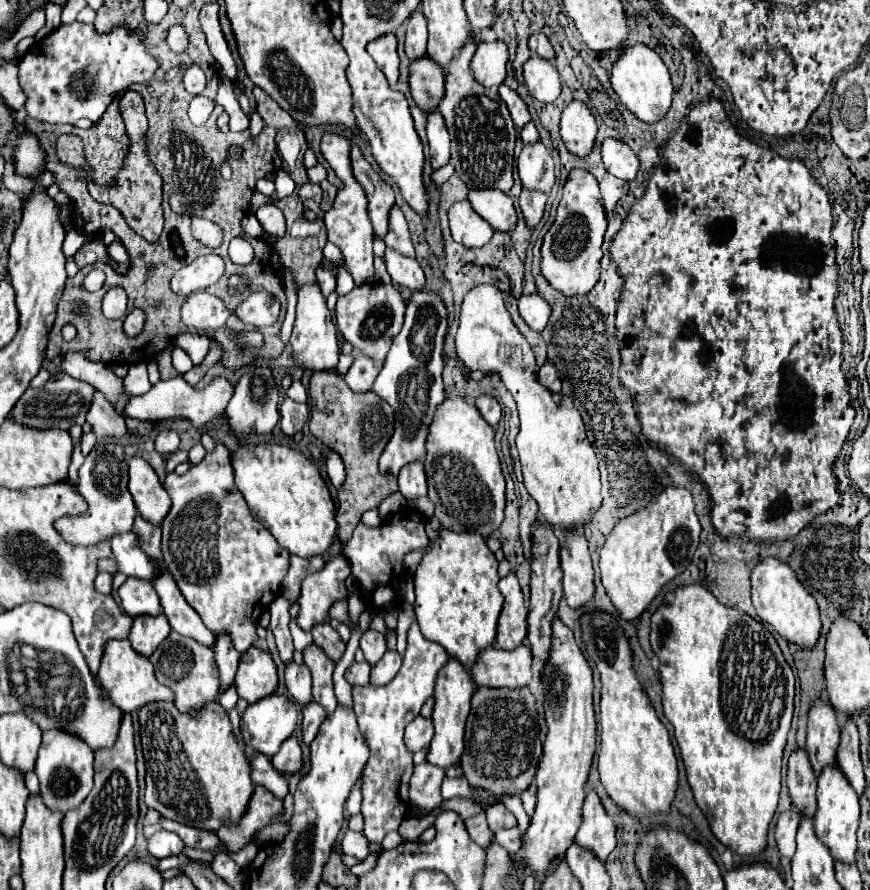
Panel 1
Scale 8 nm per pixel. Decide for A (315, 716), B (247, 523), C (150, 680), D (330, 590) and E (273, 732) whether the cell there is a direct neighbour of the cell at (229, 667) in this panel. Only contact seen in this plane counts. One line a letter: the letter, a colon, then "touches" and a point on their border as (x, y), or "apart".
A: apart
B: touches (231, 640)
C: apart
D: apart
E: apart

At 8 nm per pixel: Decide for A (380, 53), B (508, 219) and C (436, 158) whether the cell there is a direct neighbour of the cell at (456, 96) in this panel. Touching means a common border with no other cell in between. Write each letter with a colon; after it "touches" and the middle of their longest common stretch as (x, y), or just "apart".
A: apart
B: touches (490, 189)
C: touches (448, 134)

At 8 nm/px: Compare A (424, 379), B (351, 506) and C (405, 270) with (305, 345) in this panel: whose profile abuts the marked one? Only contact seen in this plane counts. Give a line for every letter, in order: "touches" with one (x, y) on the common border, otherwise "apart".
A: apart
B: touches (324, 370)
C: apart

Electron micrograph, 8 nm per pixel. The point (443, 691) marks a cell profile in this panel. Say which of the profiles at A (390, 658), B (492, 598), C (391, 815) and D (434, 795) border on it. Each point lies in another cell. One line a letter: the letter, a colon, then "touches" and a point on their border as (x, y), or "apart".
A: apart
B: touches (459, 662)
C: touches (437, 675)
D: touches (435, 764)

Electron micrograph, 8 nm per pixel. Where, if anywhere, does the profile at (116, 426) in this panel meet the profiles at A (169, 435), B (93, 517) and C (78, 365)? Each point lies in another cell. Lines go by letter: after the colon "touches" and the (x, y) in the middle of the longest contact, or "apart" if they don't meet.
A: apart
B: touches (107, 437)
C: touches (107, 397)

